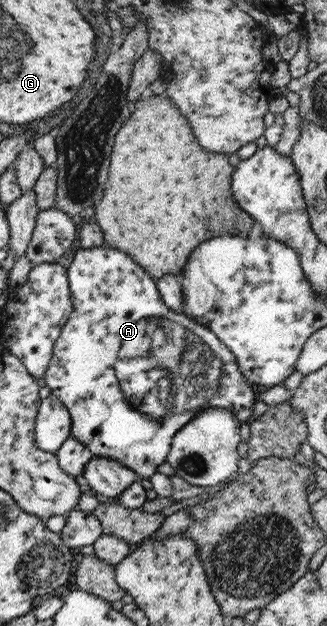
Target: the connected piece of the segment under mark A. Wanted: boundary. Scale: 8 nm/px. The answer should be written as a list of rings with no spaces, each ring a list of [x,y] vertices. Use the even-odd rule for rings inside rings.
[[[103,245],[95,248],[79,248],[74,253],[71,263],[66,265],[66,277],[72,309],[64,325],[61,326],[57,340],[54,342],[49,364],[42,378],[47,388],[50,388],[50,395],[58,398],[61,404],[68,410],[69,420],[71,420],[70,437],[85,446],[86,450],[91,452],[93,457],[99,456],[99,458],[115,460],[122,467],[134,470],[138,478],[148,479],[152,474],[155,474],[157,465],[165,463],[173,434],[176,434],[177,430],[180,430],[184,424],[187,424],[191,416],[197,414],[199,410],[203,410],[206,407],[224,408],[237,418],[239,424],[244,424],[252,417],[252,404],[257,399],[257,397],[254,397],[255,389],[245,380],[244,376],[241,376],[233,354],[229,352],[229,349],[222,344],[211,330],[204,326],[195,322],[187,324],[181,321],[171,322],[169,318],[163,317],[169,312],[170,308],[165,306],[165,303],[161,300],[155,280],[128,254],[121,254],[119,250],[113,250],[113,248],[103,248]]]

